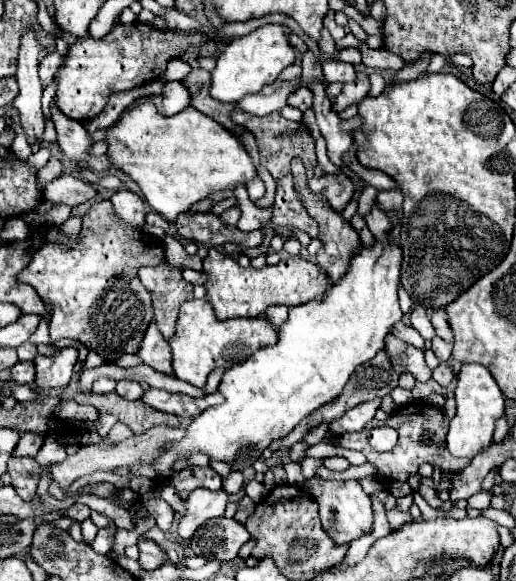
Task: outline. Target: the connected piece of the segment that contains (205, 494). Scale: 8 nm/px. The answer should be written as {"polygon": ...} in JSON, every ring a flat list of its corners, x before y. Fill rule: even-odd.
{"polygon":[[194,489,184,501,186,513,178,523,178,535,182,539,190,539,194,531,206,521,214,517,222,517,228,505,226,491,210,491,210,489]]}

